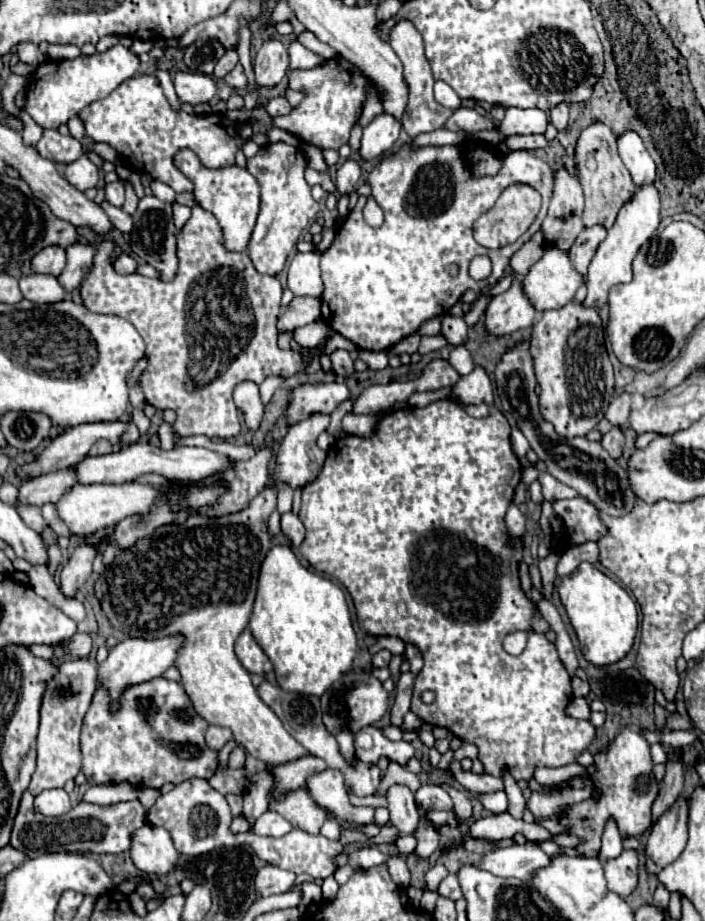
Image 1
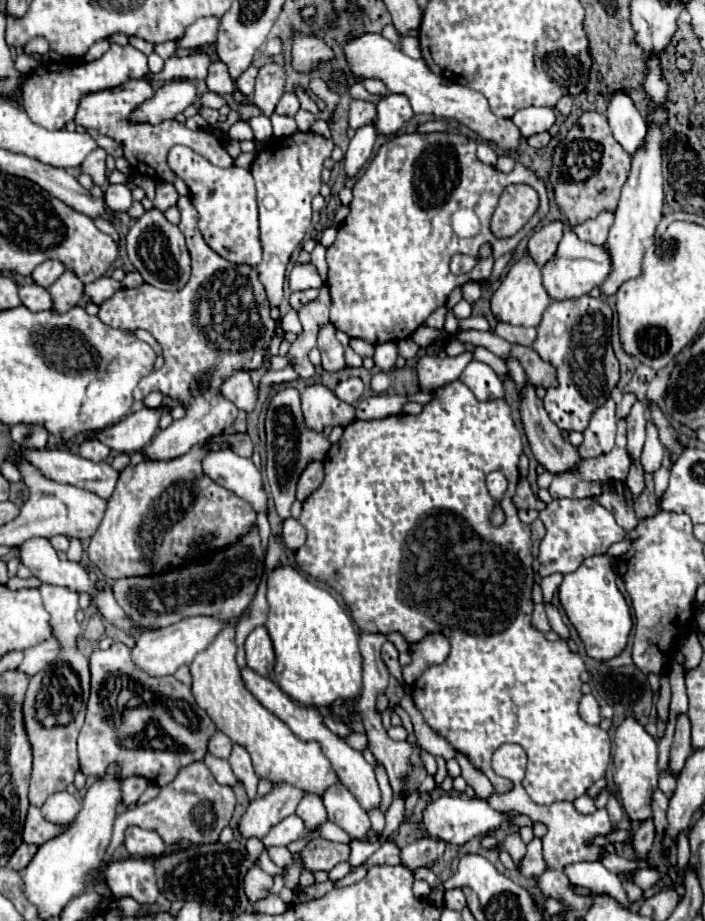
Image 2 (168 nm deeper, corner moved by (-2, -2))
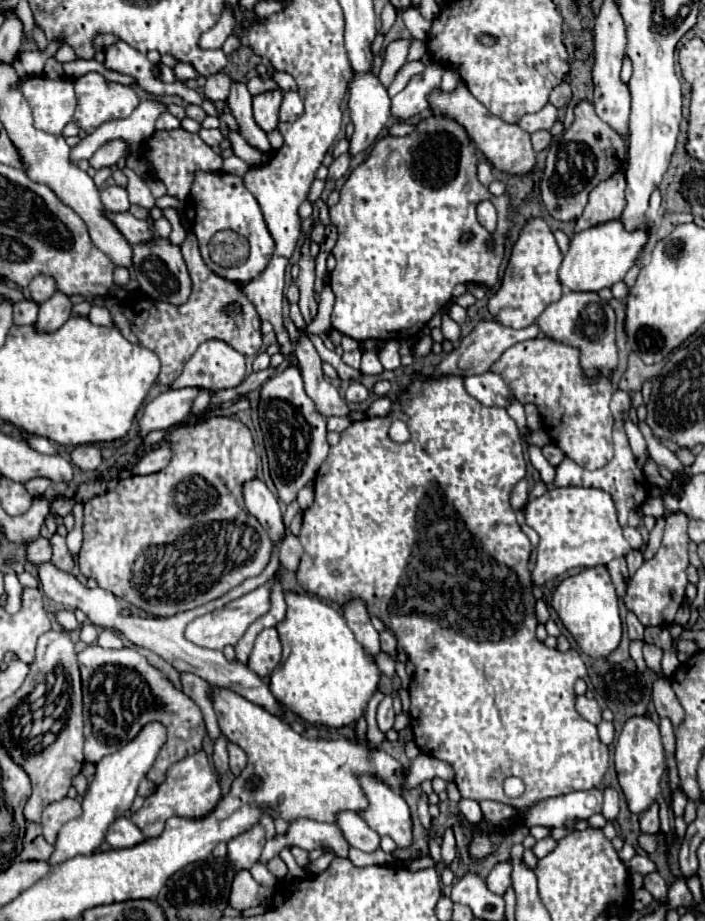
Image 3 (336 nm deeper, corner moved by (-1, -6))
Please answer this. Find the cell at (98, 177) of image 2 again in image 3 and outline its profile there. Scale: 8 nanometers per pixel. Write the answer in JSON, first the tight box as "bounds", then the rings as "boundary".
{"bounds":[89,139,129,169],"boundary":[[[115,139],[111,143],[105,143],[103,147],[99,147],[95,151],[95,155],[89,159],[91,167],[101,169],[101,167],[111,167],[119,161],[119,157],[127,155],[129,151],[129,143],[123,143],[123,139]]]}

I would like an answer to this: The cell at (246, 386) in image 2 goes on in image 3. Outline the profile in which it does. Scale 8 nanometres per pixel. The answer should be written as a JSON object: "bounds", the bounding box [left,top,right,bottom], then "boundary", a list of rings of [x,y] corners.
{"bounds":[171,339,245,391],"boundary":[[[211,339],[201,343],[187,361],[183,373],[171,383],[171,389],[201,387],[209,391],[237,387],[245,379],[245,357],[229,343]]]}

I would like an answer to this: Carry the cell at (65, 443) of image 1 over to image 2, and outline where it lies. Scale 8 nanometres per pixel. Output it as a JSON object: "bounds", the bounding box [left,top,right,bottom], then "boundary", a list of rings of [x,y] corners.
{"bounds":[88,409,166,453],"boundary":[[[140,409],[128,417],[124,417],[120,423],[106,427],[104,431],[92,433],[88,439],[100,439],[110,449],[120,453],[136,453],[150,443],[158,431],[160,415],[166,413],[166,409]]]}

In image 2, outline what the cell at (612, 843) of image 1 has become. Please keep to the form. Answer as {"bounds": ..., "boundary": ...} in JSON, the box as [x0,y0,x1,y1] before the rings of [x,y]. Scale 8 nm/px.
{"bounds":[606,795,624,827],"boundary":[[[610,795],[608,805],[606,805],[606,811],[608,811],[608,815],[610,815],[612,827],[616,827],[616,825],[622,821],[622,817],[624,817],[624,811],[622,811],[622,807],[620,807],[620,803],[616,801],[616,797],[614,797],[614,795]]]}

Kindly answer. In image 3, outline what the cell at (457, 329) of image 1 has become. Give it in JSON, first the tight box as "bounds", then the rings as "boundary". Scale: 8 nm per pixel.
{"bounds":[491,337,613,469],"boundary":[[[537,337],[507,349],[491,371],[501,375],[519,403],[533,403],[539,409],[541,425],[551,441],[585,469],[599,469],[613,457],[613,415],[609,401],[613,385],[605,373],[587,377],[579,365],[579,349],[549,337]]]}

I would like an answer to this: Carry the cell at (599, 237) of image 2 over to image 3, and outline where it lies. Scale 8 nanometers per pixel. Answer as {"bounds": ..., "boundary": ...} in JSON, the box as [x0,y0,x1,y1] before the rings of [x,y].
{"bounds":[575,169,627,233],"boundary":[[[623,169],[615,171],[611,179],[599,183],[591,191],[587,207],[575,223],[575,233],[585,231],[587,227],[601,225],[609,219],[619,219],[625,207],[625,187],[627,187],[627,181],[623,179]]]}

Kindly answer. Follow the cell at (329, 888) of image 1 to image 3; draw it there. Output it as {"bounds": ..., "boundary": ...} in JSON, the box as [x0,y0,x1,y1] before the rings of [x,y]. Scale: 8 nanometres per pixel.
{"bounds":[259,819,349,865],"boundary":[[[297,819],[289,825],[287,835],[277,835],[275,839],[267,841],[259,861],[263,865],[267,865],[275,855],[279,855],[279,851],[285,845],[289,845],[289,847],[297,845],[305,851],[325,849],[325,851],[335,853],[337,857],[342,858],[346,858],[349,852],[349,843],[335,823],[319,823],[319,821],[311,821],[311,819]]]}

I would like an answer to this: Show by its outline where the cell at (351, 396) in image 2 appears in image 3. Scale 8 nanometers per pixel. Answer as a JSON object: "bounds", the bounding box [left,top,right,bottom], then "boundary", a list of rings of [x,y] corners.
{"bounds":[345,381,369,403],"boundary":[[[359,381],[351,383],[351,385],[347,387],[347,391],[345,391],[347,403],[363,403],[367,397],[369,397],[369,389],[367,389],[363,383],[359,383]]]}

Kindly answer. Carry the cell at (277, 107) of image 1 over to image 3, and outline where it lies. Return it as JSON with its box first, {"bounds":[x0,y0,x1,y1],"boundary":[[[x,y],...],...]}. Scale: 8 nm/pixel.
{"bounds":[279,91,303,121],"boundary":[[[287,91],[283,93],[283,103],[279,111],[281,121],[295,121],[303,113],[303,99],[299,97],[297,91]]]}

